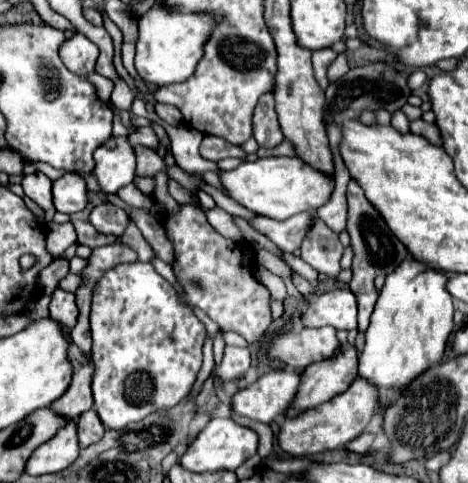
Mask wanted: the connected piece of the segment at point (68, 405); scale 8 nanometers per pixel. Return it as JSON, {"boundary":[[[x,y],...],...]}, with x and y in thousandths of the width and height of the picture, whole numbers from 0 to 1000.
{"boundary":[[[152,710],[152,752],[160,760],[152,797],[143,814],[135,814],[135,822],[126,822],[126,830],[109,839],[109,847],[135,855],[143,867],[160,867],[199,843],[199,818],[194,818],[194,785],[203,768],[199,743],[194,735],[186,739],[186,731],[177,731],[169,718]]]}

